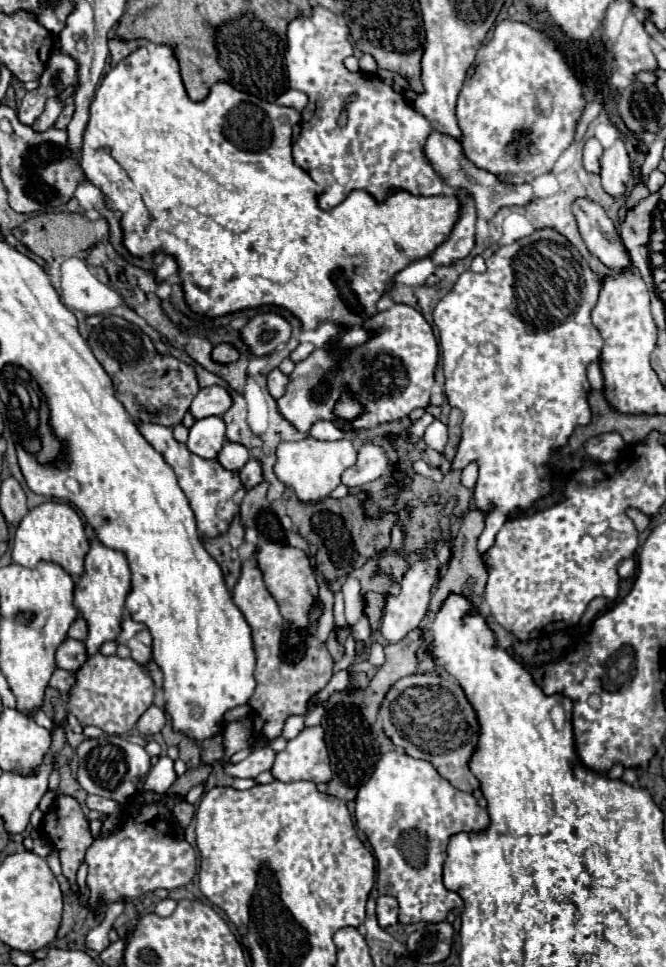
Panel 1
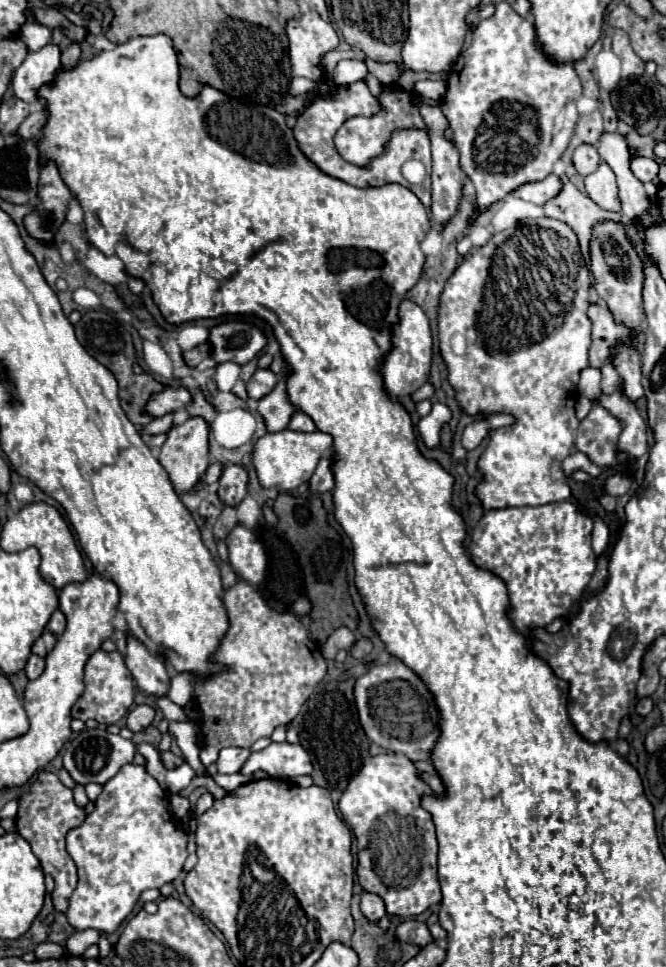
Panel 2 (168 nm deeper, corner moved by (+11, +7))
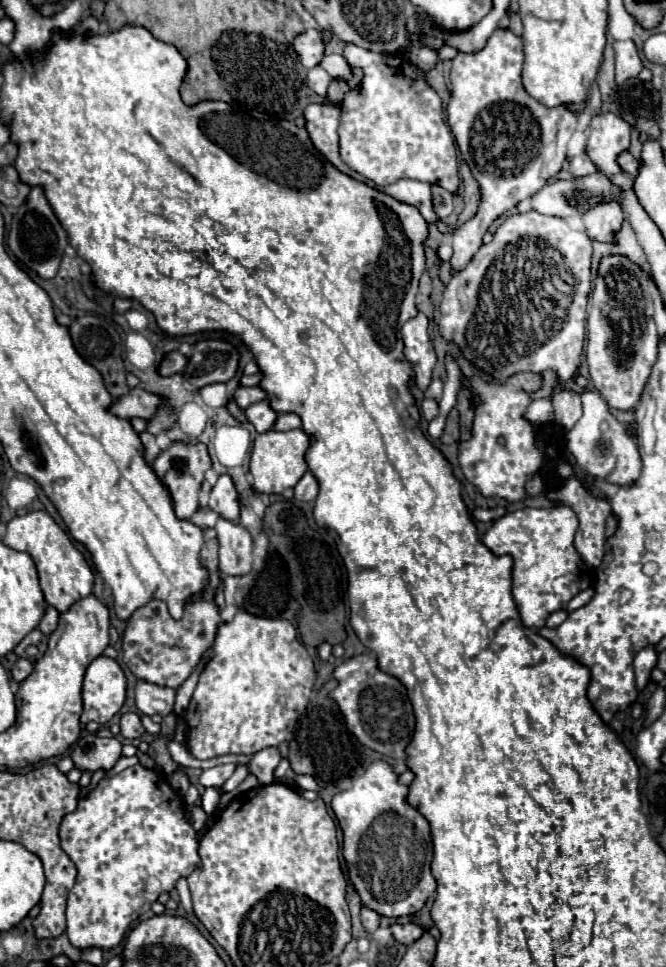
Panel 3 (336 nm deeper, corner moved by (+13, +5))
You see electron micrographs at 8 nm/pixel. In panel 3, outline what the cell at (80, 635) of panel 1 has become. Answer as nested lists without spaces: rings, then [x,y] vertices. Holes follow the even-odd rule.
[[[49,606],[43,620],[41,620],[41,624],[39,624],[39,630],[49,636],[57,628],[57,624],[59,624],[59,612],[53,606]]]

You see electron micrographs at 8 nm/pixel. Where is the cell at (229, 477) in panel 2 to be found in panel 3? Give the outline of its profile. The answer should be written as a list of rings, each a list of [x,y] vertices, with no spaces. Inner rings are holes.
[[[229,474],[219,476],[217,484],[213,486],[211,498],[209,498],[209,508],[225,520],[239,518],[239,494],[237,494],[233,478]]]

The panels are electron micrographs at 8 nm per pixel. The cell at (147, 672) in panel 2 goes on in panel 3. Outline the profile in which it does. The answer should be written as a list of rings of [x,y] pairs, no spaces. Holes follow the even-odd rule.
[[[137,680],[135,702],[137,702],[137,708],[147,716],[153,716],[153,714],[167,716],[169,712],[173,712],[175,690],[147,680]]]

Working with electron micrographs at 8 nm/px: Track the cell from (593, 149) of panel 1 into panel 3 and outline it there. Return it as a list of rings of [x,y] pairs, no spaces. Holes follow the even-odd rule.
[[[579,154],[579,156],[571,158],[569,164],[571,164],[569,172],[571,172],[573,176],[589,176],[589,174],[595,174],[595,172],[597,172],[595,164],[589,160],[587,154]]]

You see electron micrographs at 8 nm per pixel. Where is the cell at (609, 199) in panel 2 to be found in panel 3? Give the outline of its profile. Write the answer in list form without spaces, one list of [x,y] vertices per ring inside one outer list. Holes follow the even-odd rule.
[[[615,200],[601,202],[583,214],[583,224],[585,224],[589,238],[601,240],[601,242],[611,242],[615,232],[623,224],[621,206]]]

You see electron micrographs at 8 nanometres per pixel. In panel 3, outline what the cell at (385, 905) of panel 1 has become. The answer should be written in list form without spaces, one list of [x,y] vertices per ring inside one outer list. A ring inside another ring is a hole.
[[[367,906],[361,908],[361,922],[363,922],[363,926],[365,926],[365,930],[367,930],[369,934],[377,930],[379,920],[381,920],[381,916],[379,916],[375,910],[371,910],[371,908],[367,908]]]

